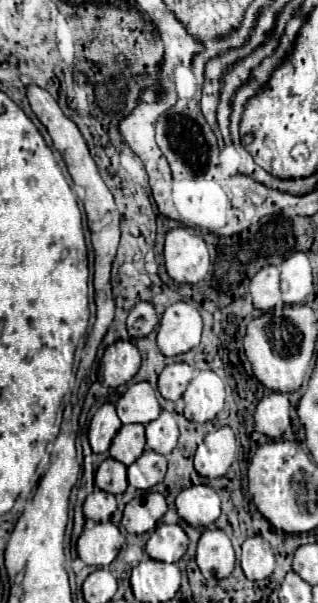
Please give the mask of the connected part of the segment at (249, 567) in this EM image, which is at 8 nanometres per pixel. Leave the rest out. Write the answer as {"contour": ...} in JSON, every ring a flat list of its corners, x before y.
{"contour":[[261,536,247,538,241,546,241,568,247,576,247,580,263,580,273,574,275,568,275,556]]}

